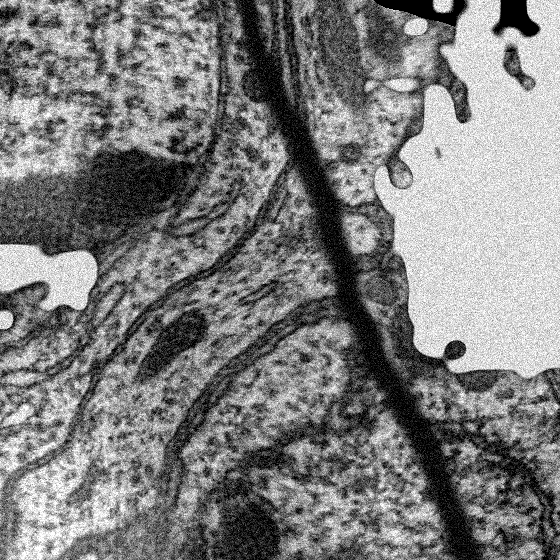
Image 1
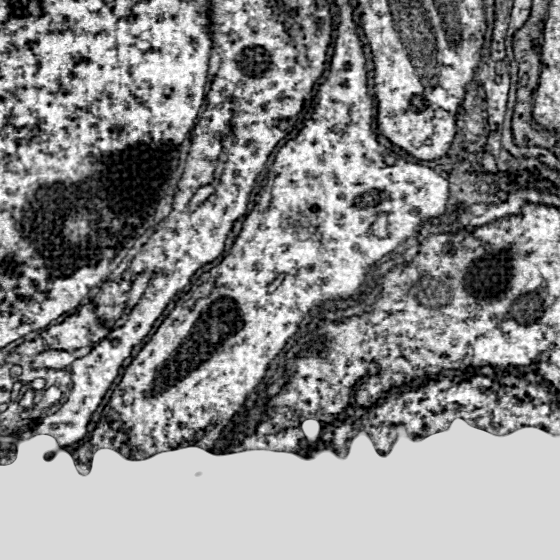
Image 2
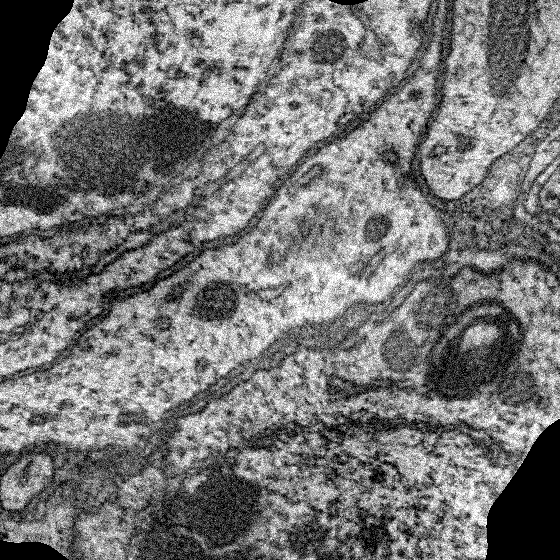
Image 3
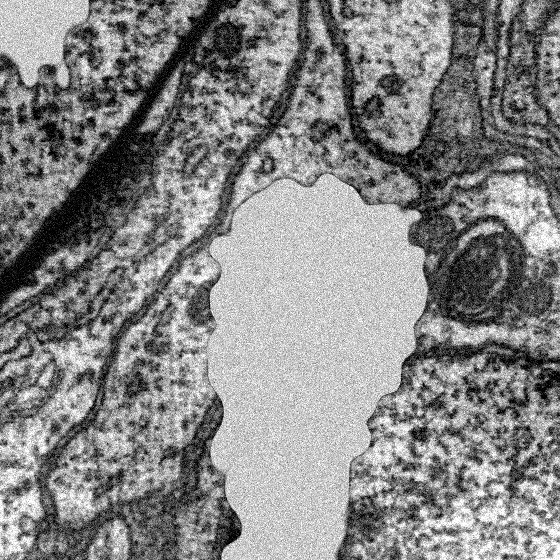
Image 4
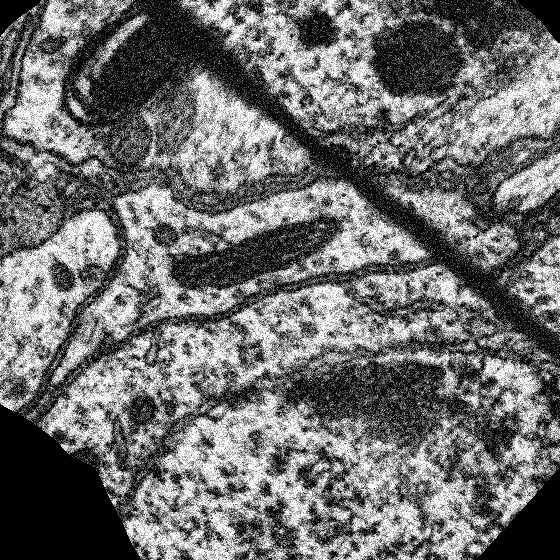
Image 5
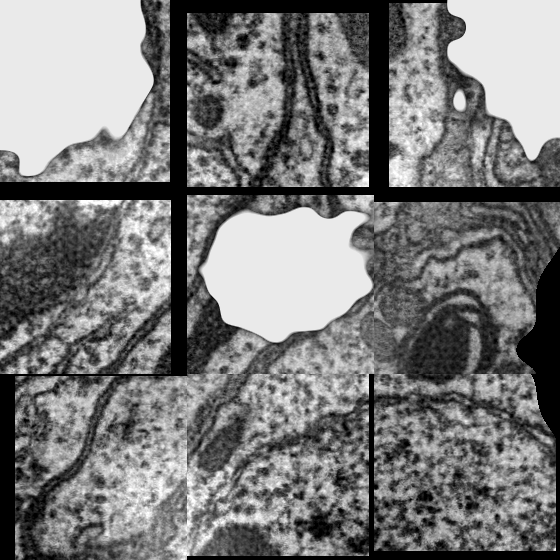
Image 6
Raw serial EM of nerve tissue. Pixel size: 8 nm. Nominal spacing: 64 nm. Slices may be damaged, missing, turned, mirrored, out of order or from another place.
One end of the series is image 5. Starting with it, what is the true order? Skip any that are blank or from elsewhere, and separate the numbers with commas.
5, 6, 4, 3, 1, 2

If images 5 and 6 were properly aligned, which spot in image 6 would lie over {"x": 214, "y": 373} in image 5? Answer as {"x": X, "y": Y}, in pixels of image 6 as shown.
{"x": 161, "y": 170}

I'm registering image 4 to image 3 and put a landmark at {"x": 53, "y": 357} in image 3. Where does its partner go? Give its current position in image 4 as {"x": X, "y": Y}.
{"x": 88, "y": 410}

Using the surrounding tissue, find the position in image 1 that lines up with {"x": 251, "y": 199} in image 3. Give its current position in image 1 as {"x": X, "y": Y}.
{"x": 233, "y": 230}

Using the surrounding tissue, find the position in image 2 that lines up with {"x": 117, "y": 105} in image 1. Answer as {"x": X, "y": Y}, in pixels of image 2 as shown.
{"x": 120, "y": 94}

